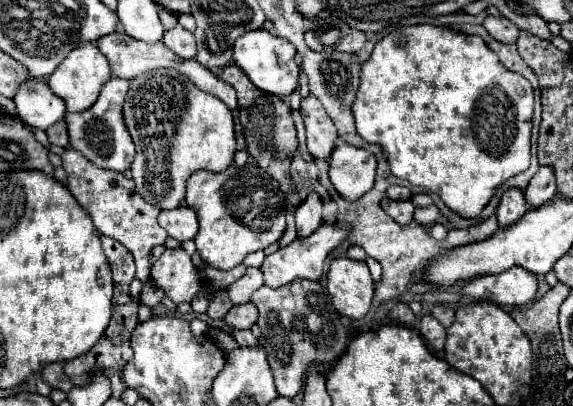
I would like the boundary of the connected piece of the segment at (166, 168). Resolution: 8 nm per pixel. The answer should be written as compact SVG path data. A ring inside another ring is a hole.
M152 70L130 80L122 106L126 128L136 144L132 180L148 202L160 208L178 208L186 194L186 180L198 170L222 172L236 152L230 108L216 96L196 88L178 70Z

